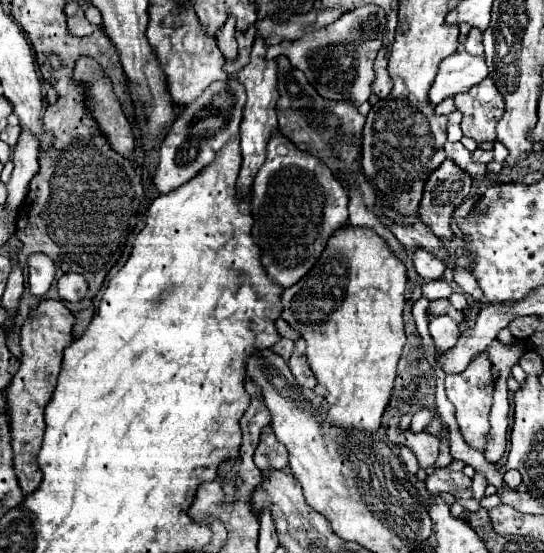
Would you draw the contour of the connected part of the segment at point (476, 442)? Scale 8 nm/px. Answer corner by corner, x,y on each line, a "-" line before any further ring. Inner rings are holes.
480,354
462,374
446,376
446,396
456,408
458,426
472,448
482,450
488,438
488,414
492,408
492,394
494,394
494,378
490,374
490,360
486,354

